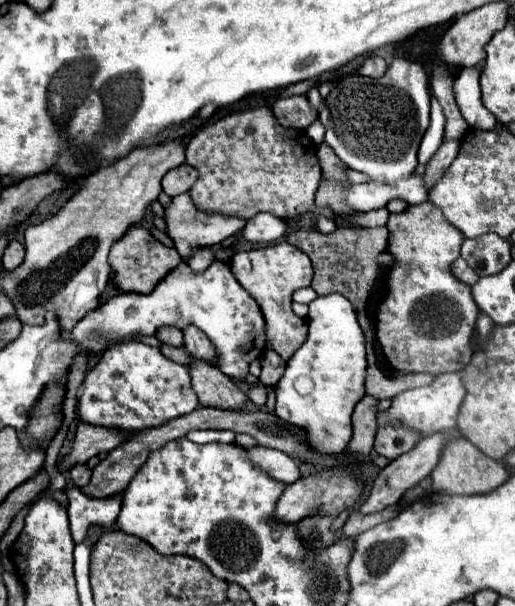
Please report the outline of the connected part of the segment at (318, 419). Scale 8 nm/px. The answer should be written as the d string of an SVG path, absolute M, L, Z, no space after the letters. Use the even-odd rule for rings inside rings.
M338 294L318 296L316 300L310 302L308 326L310 326L308 340L286 362L286 372L276 384L276 410L274 412L288 424L304 428L310 438L308 442L316 452L334 454L334 452L346 450L352 436L352 426L350 426L352 410L358 404L358 400L362 400L362 396L366 394L364 392L364 378L366 378L364 334L362 334L362 328L358 324L352 304L344 296L338 296Z

